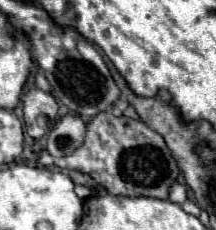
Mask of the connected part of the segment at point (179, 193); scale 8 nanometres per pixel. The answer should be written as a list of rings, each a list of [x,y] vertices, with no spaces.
[[[173,183],[173,187],[169,187],[169,201],[183,203],[185,199],[187,199],[187,187],[181,183]]]

